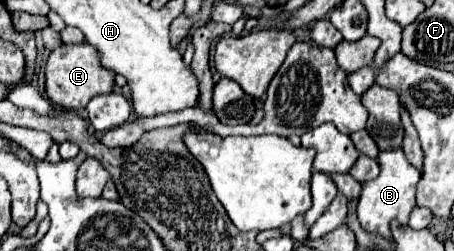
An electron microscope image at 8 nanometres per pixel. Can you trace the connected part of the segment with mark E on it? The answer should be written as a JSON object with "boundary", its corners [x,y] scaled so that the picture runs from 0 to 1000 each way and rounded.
{"boundary":[[[159,171],[123,187],[101,251],[101,378],[115,410],[141,434],[185,434],[189,410],[225,371],[242,371],[251,347],[251,291],[225,275],[216,251],[216,203],[194,171]]]}

